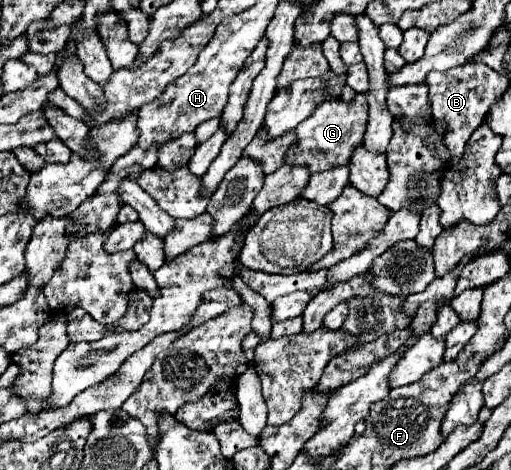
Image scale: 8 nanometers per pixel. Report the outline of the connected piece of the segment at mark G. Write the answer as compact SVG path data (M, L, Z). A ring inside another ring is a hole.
M357 93L355 103L343 103L341 99L321 103L303 123L299 123L299 127L295 127L297 143L289 147L285 165L289 167L305 165L311 171L311 175L345 165L349 163L355 145L361 143L365 127L367 127L367 93L363 95Z

